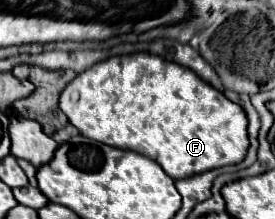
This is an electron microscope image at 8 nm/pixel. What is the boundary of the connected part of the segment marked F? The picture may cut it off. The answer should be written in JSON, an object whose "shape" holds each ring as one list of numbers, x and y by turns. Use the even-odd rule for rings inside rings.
{"shape":[[149,53,115,55,79,73,61,93,61,111,93,141,155,159,171,179,241,163,247,155,245,111,187,67]]}

